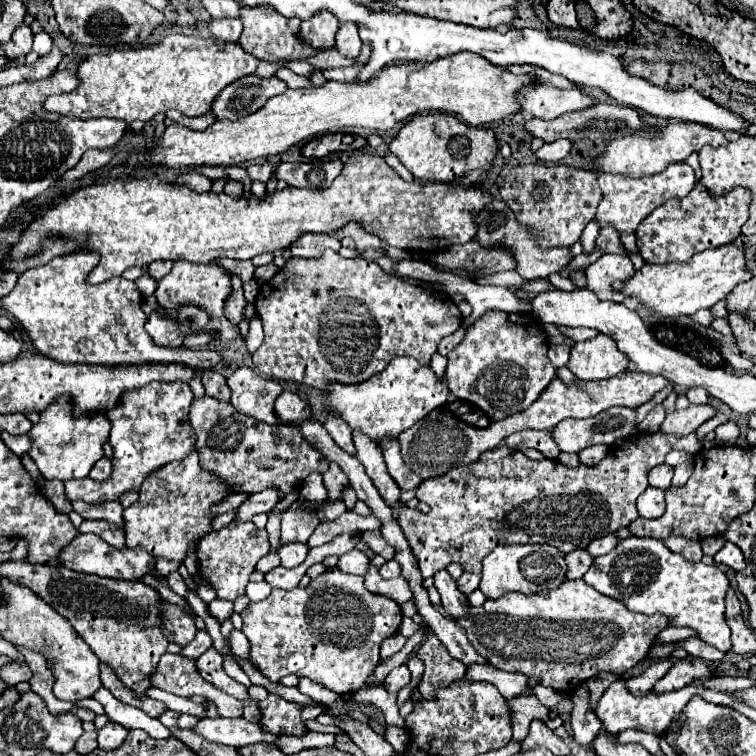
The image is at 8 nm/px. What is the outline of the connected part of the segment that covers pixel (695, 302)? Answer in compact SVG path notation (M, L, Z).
M732 244L720 246L716 250L706 250L692 256L686 264L644 264L634 272L632 278L624 282L620 290L624 296L640 296L640 304L658 316L692 316L702 308L714 306L718 300L724 300L734 286L750 280L750 272L744 268L744 252Z

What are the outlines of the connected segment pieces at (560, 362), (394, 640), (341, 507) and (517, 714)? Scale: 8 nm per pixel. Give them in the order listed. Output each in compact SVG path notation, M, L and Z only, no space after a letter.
M550 346L550 348L548 348L548 358L550 358L552 366L558 370L558 368L562 368L562 366L568 364L570 348L568 348L568 346Z
M398 632L396 636L384 640L384 644L380 646L380 658L382 658L382 660L392 658L396 652L400 652L400 650L404 648L404 644L406 644L406 638L404 638L400 632Z
M328 500L319 506L316 510L316 515L320 522L328 522L336 520L346 511L347 508L343 500L335 502Z
M530 688L524 690L518 698L510 700L510 706L512 706L512 730L514 730L512 742L522 742L528 736L528 728L534 718L550 718L548 716L550 710L536 700Z

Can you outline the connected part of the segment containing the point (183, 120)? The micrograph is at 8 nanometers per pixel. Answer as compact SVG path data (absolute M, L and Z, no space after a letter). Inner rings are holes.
M170 110L170 112L166 112L166 116L172 120L172 122L178 122L178 124L182 124L182 126L186 126L186 128L190 128L190 130L206 130L208 126L212 126L214 122L212 122L212 114L208 112L208 114L204 114L204 116L196 116L196 118L188 118L188 116L184 116L184 114L180 114L180 112L176 112L176 110Z

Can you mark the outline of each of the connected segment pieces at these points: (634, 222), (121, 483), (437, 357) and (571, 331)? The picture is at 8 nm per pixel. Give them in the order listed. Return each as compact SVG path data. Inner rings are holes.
M670 164L664 168L664 172L644 176L644 178L628 178L628 176L612 176L612 174L600 174L598 186L602 188L602 202L596 212L596 222L600 226L612 226L618 230L618 234L634 234L638 224L654 212L660 204L666 204L668 200L680 200L692 192L696 186L694 170L688 164Z
M172 382L172 384L148 384L144 388L126 392L120 404L106 412L110 420L110 444L114 448L112 458L112 476L104 482L82 478L68 480L66 496L76 502L82 500L86 504L102 504L108 500L120 500L124 492L138 492L142 482L156 470L164 468L174 460L184 460L184 456L194 452L196 434L192 432L188 420L188 408L194 400L194 394L188 384Z
M438 352L432 356L430 368L434 370L434 374L436 374L438 378L442 378L442 376L444 376L444 372L446 372L446 362L448 362L448 360L446 360L446 356L442 356L442 354L438 354Z
M558 326L558 329L564 336L572 338L574 342L586 341L598 335L598 331L591 328L570 328L565 326Z

